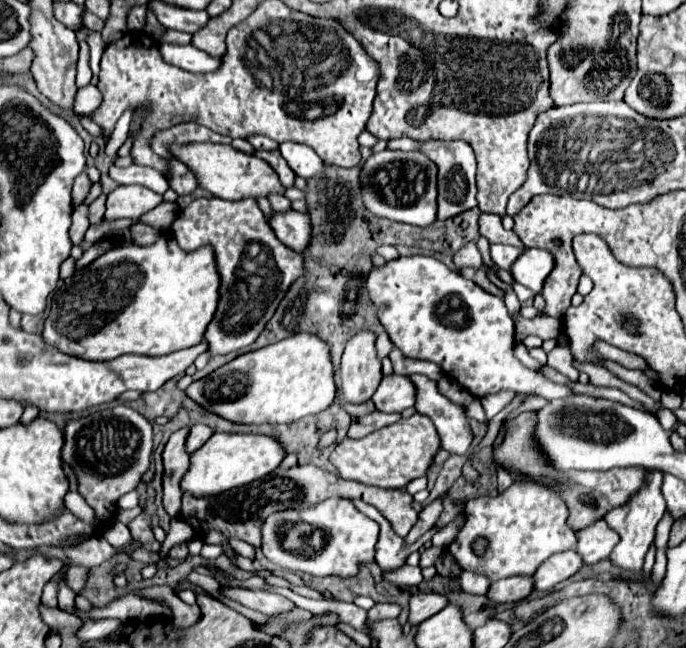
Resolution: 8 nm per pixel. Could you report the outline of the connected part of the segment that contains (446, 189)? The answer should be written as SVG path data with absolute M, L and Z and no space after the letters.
M400 137L400 139L390 139L388 149L400 149L400 151L420 151L428 155L436 165L438 165L438 217L456 217L472 207L478 205L476 201L476 157L472 147L462 141L462 139L452 139L452 141L416 141L410 137Z

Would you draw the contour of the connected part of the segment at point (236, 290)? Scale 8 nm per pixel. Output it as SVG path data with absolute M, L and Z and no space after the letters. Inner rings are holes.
M194 199L180 211L178 219L172 223L172 233L176 235L178 245L186 251L194 251L202 245L212 245L216 253L222 285L216 315L206 329L210 355L226 355L248 347L260 335L266 321L274 315L274 309L286 295L290 283L304 275L302 255L286 249L286 245L282 245L274 237L274 231L266 223L264 213L258 209L258 203L254 199ZM252 243L260 247L260 257L244 257L248 245Z

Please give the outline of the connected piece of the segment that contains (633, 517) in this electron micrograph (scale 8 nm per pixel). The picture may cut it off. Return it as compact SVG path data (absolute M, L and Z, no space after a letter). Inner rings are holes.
M648 471L646 473L646 479L644 479L644 485L620 507L614 507L606 513L606 523L620 535L620 543L614 547L612 555L610 555L610 561L622 569L628 569L628 571L634 571L638 573L644 565L644 555L650 547L650 543L654 543L654 531L656 531L656 525L658 521L662 519L664 511L666 511L666 501L664 501L664 495L662 495L662 479L664 475L660 471Z

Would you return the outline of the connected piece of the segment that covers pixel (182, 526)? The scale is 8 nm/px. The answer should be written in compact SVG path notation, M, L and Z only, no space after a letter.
M174 518L170 523L170 530L165 541L162 543L158 552L161 560L164 560L167 556L169 549L174 547L178 543L188 542L192 539L194 532L193 529L185 522Z

